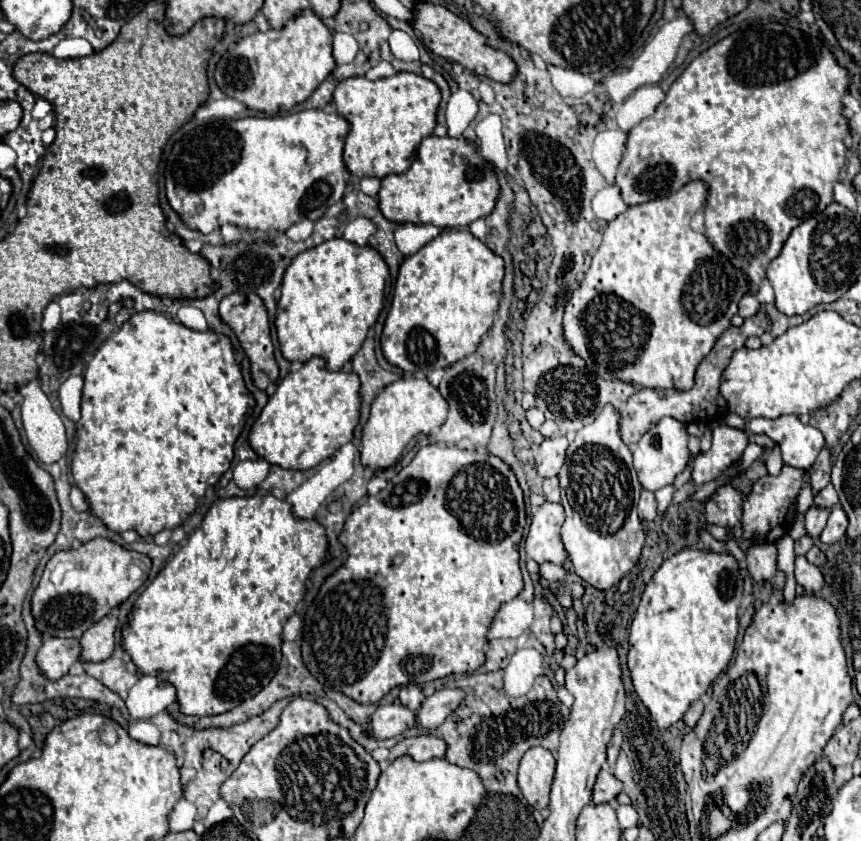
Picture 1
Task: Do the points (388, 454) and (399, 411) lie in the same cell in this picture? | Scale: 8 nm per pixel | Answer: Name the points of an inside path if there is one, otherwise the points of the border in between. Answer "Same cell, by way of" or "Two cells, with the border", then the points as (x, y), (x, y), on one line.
Same cell, by way of (393, 434)

